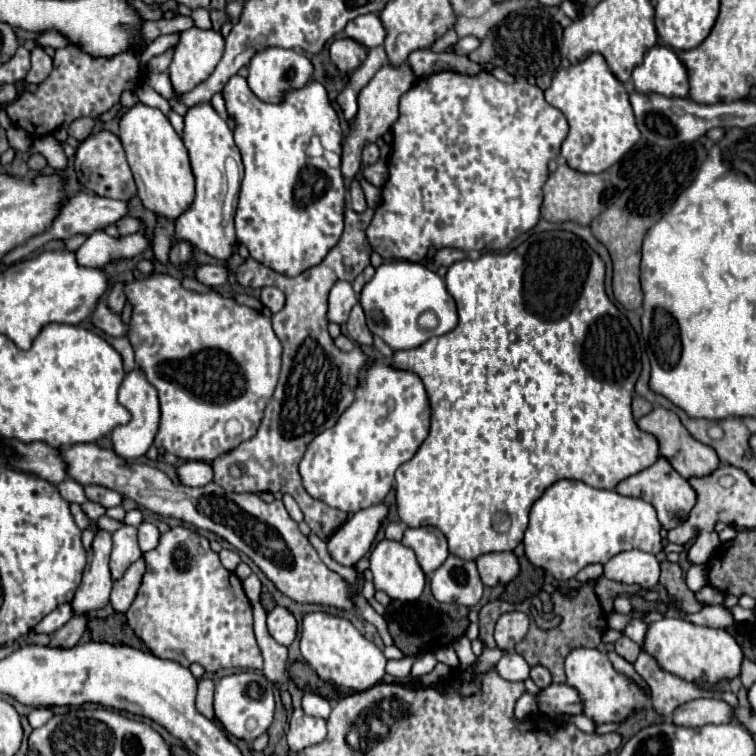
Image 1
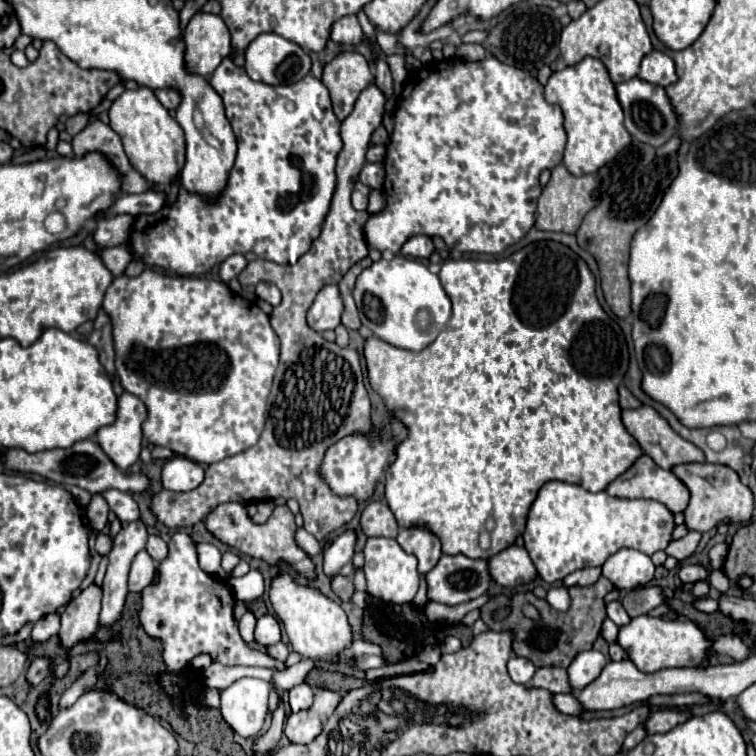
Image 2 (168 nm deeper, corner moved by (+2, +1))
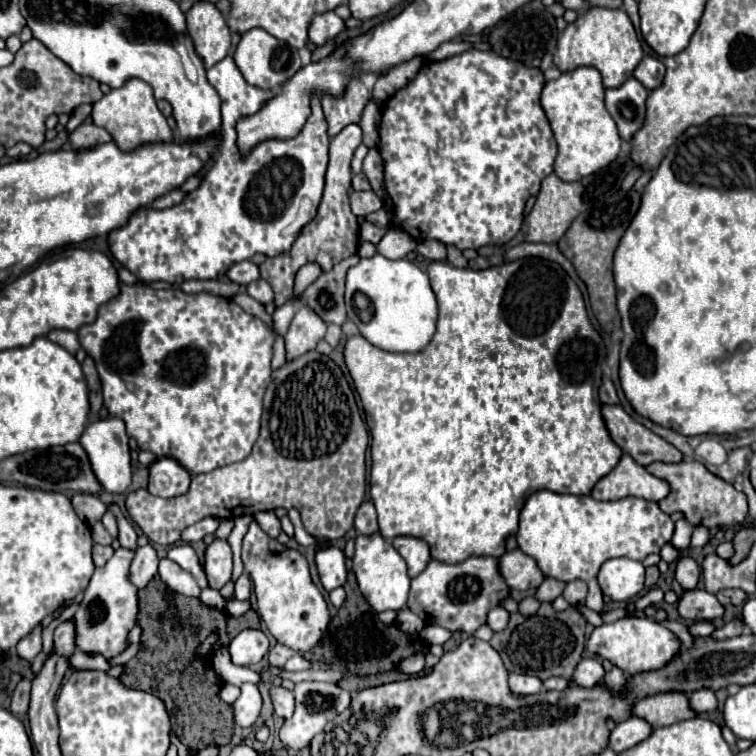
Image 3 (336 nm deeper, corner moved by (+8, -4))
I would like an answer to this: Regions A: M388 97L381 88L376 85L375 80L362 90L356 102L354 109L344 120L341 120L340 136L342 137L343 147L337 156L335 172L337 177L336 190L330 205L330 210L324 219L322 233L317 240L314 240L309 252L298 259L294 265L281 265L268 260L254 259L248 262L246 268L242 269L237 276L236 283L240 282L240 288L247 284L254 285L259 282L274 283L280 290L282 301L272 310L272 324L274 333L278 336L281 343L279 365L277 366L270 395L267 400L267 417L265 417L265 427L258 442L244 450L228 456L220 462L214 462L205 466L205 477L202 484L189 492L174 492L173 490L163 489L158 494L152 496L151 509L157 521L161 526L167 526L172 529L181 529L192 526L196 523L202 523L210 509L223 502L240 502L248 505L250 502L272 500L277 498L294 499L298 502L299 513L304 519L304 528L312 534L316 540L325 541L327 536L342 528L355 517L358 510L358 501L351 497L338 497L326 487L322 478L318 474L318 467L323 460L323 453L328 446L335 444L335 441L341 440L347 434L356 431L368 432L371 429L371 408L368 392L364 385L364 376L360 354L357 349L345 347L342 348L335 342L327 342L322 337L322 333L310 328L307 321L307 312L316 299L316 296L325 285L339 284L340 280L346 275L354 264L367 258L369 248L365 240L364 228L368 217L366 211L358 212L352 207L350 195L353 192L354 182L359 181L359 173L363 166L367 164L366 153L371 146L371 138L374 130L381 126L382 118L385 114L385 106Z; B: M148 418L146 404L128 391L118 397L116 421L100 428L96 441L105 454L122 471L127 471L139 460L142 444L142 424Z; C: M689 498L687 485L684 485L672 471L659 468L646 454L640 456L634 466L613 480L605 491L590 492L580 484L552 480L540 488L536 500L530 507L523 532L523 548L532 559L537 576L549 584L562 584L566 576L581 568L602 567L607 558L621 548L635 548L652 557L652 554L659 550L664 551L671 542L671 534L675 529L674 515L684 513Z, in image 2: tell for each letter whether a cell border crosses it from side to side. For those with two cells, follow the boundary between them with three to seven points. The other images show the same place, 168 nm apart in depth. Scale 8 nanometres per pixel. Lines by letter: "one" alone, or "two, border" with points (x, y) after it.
A: one
B: one
C: two, border (604, 491), (617, 497), (645, 498), (659, 501), (673, 515)

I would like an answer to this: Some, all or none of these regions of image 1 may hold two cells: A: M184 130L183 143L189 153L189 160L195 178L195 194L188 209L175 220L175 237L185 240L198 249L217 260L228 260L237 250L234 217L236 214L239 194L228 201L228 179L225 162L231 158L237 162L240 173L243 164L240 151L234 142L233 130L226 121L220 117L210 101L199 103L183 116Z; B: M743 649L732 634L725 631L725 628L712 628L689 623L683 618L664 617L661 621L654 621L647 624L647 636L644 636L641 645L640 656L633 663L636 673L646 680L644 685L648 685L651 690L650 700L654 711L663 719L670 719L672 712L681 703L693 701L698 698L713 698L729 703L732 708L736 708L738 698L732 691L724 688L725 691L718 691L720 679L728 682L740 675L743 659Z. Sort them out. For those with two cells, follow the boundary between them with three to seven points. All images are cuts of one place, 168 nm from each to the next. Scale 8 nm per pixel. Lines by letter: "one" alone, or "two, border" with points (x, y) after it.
A: one
B: two, border (641, 651), (643, 650), (649, 654), (664, 670), (685, 680), (715, 685)

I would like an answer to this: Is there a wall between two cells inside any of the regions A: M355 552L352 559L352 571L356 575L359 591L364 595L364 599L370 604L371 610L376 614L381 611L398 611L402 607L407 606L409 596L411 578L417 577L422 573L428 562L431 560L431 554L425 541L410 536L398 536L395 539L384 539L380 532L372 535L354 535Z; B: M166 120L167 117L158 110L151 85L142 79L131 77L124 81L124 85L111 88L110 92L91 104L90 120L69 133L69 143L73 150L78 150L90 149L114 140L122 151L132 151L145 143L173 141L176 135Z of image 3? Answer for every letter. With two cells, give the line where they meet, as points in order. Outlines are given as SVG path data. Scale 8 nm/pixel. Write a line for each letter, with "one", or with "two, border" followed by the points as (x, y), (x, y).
A: two, border (391, 540), (391, 545), (403, 559), (406, 572), (411, 577)
B: two, border (89, 120), (101, 126), (112, 139)

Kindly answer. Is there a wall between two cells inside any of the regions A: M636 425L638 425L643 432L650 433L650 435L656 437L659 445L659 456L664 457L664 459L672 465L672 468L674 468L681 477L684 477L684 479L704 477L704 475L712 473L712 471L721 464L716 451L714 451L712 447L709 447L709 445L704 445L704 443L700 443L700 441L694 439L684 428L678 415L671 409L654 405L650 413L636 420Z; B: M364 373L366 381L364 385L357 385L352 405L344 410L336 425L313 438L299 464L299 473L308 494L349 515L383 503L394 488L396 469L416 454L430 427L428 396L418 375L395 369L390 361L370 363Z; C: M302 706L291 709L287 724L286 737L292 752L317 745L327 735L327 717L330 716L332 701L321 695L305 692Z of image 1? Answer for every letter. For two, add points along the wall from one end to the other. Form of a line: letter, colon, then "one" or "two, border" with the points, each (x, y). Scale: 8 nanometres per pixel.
A: one
B: one
C: two, border (301, 706), (308, 714), (326, 720)

